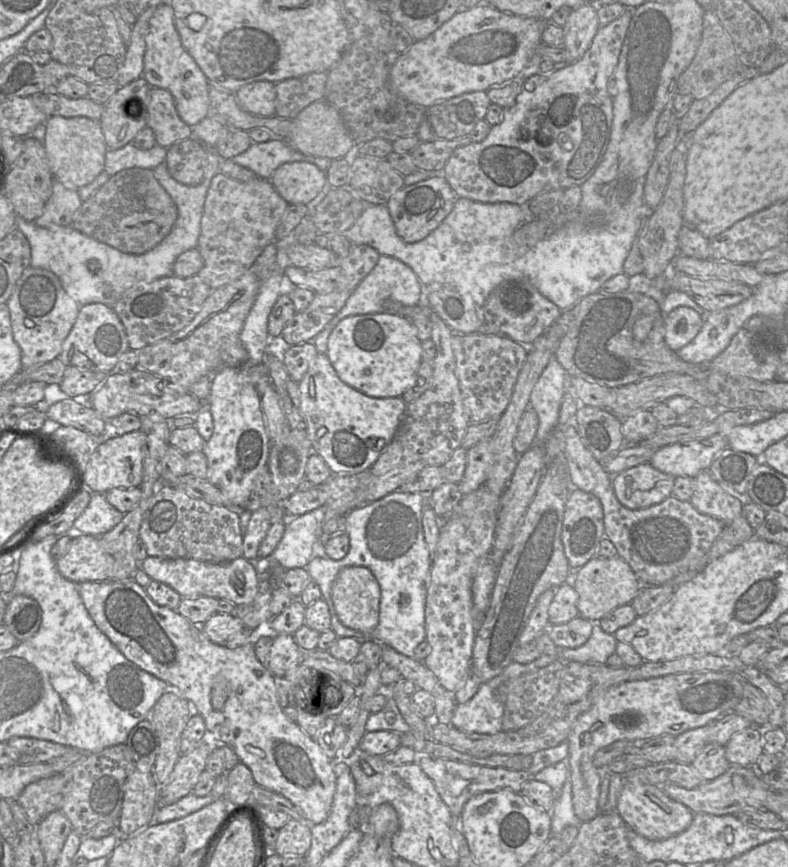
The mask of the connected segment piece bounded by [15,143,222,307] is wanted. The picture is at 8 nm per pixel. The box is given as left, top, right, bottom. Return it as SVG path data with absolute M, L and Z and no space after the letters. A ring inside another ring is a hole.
M132 143L120 149L109 150L105 155L104 171L90 184L78 189L81 200L86 201L86 193L101 185L110 176L128 168L152 169L154 176L178 207L178 218L170 233L152 250L140 254L127 254L118 249L93 239L72 226L41 227L35 221L16 217L15 226L29 241L32 267L42 268L54 273L67 294L80 306L101 303L108 306L115 304L122 294L131 288L150 283L158 278L173 275L173 266L177 257L196 247L201 233L201 219L204 204L212 178L220 172L222 157L215 147L207 148L207 165L203 181L198 185L185 185L175 180L169 173L165 162L167 148L156 145L148 150L141 150ZM96 260L98 267L90 271L88 263Z

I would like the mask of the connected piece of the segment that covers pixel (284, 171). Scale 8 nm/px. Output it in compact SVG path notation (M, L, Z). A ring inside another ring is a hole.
M307 161L282 164L274 171L270 181L289 204L313 205L329 186L326 172Z

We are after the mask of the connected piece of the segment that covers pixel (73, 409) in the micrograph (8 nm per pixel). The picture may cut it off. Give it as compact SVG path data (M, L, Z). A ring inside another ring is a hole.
M72 397L46 406L46 417L64 426L72 426L99 436L105 431L105 420L91 406L85 406Z

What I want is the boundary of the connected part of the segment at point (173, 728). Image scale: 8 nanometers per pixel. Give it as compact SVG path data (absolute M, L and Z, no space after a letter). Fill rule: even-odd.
M164 693L152 708L148 720L154 725L159 738L159 752L152 768L157 785L163 784L173 771L176 762L182 755L180 750L182 732L187 722L197 714L198 710L192 701L173 693Z

